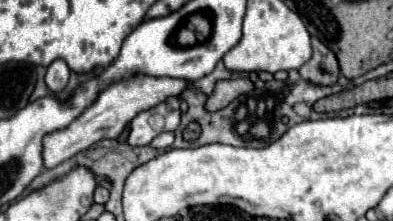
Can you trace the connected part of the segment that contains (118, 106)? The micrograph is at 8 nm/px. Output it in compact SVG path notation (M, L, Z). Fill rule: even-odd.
M134 75L128 79L122 79L120 83L114 83L108 87L108 91L100 93L100 99L72 123L72 127L66 127L64 131L56 131L56 135L48 135L44 139L44 165L48 169L60 165L62 161L74 157L80 151L86 151L94 143L102 139L118 139L118 135L124 131L124 127L142 111L148 111L162 103L168 97L178 97L188 87L188 81L180 79L148 79L144 75Z

